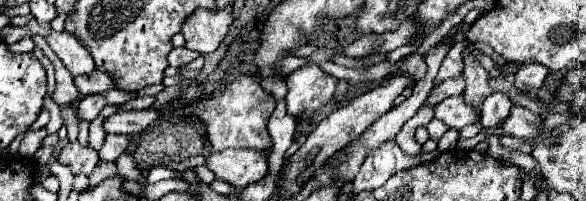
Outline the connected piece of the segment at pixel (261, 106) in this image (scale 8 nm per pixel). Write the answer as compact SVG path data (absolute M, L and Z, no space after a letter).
M250 75L238 77L230 85L226 85L224 91L216 93L208 101L200 101L194 107L186 107L184 111L178 111L178 115L192 115L200 117L206 123L208 139L212 149L228 149L228 147L250 147L250 149L266 149L272 145L272 139L268 135L266 123L276 107L276 101L270 93L262 89L258 81L254 81Z

